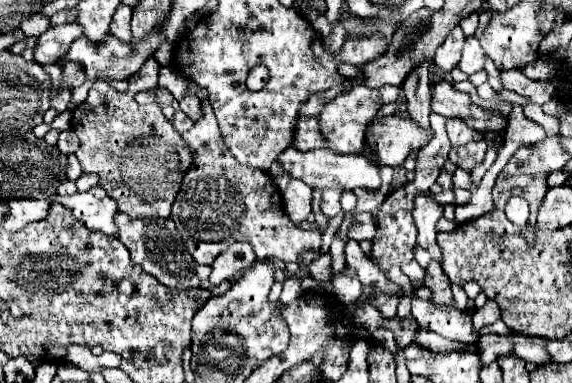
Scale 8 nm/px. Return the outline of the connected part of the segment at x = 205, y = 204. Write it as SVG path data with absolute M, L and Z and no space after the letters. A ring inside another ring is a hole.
M209 98L201 100L201 120L183 134L185 142L197 152L197 162L181 184L181 192L175 198L171 218L185 240L185 248L199 264L211 264L225 248L243 240L249 242L257 258L279 258L285 264L299 264L305 252L315 252L321 246L321 234L317 230L299 230L285 216L281 194L271 176L257 168L239 164L225 148L217 120Z

